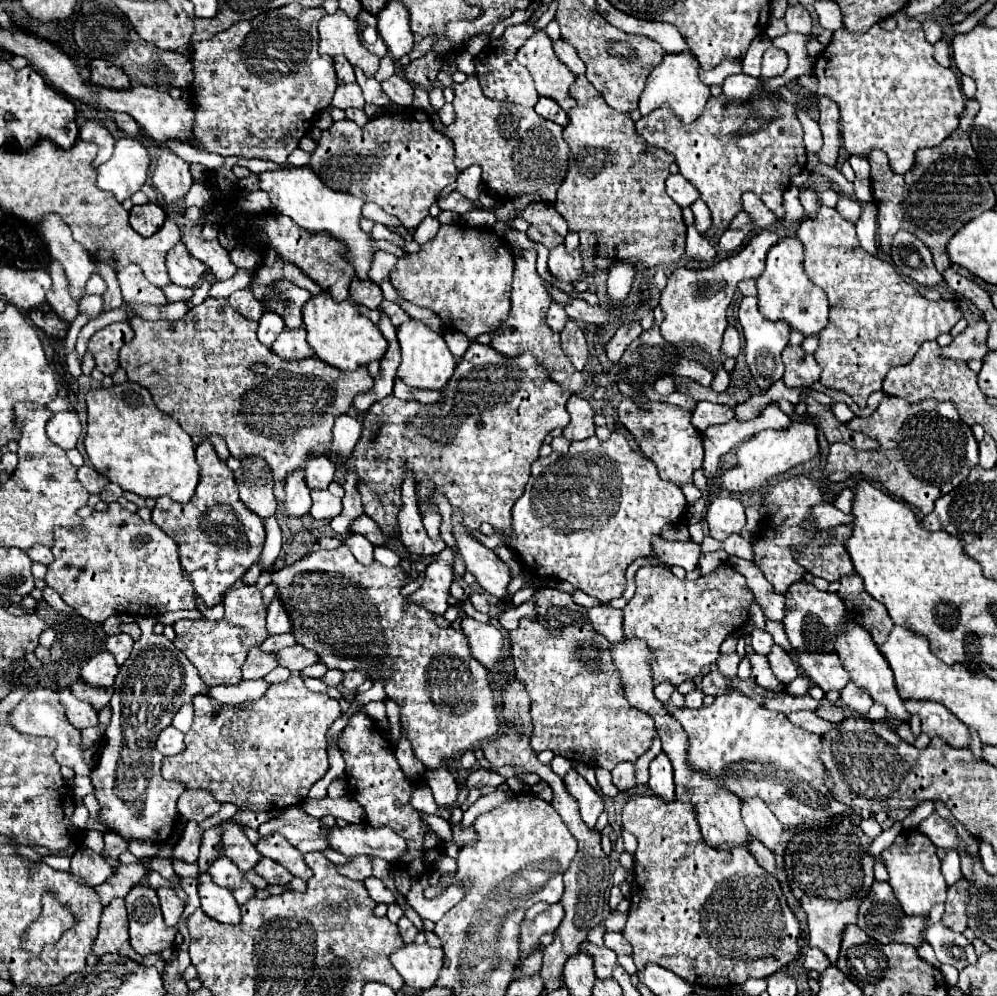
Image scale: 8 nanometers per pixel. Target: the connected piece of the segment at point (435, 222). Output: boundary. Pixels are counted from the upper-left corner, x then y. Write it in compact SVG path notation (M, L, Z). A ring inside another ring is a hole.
M425 217L425 219L421 221L421 225L417 227L417 231L415 231L413 239L415 239L419 245L423 245L423 243L427 243L427 241L431 241L431 239L435 237L435 233L439 231L439 227L441 227L439 219L433 217Z

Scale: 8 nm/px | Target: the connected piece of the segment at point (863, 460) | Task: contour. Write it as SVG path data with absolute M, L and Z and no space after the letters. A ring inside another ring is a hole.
M885 397L879 407L869 417L855 417L849 423L845 423L851 431L861 431L869 437L873 437L879 443L877 451L853 451L853 447L847 447L843 443L833 443L829 449L825 473L831 481L847 481L851 477L867 479L871 483L877 483L885 487L889 493L897 495L899 499L907 501L909 505L917 507L921 513L931 513L935 499L949 493L953 487L957 487L971 471L971 467L979 461L977 441L973 437L973 431L969 425L961 421L961 415L953 401L937 401L937 399L923 399L919 403L907 403L901 397Z

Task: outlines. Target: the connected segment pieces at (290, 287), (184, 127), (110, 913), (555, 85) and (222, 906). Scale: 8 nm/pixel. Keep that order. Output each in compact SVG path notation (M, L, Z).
M279 279L269 285L259 285L259 283L251 281L249 289L261 301L263 311L277 313L289 329L297 329L303 325L301 309L311 297L311 293L307 289L301 289L287 279Z
M133 85L127 91L113 91L113 89L97 89L97 95L101 97L101 109L109 111L123 111L129 113L155 141L167 143L171 139L193 143L193 117L195 111L189 103L183 99L171 99L167 91L157 91L143 85Z
M113 899L109 905L103 907L101 923L99 923L99 935L93 943L93 953L97 957L103 957L107 953L119 953L119 955L125 955L133 961L141 961L143 965L155 965L159 973L163 973L163 969L165 969L165 961L161 955L141 957L129 945L125 899Z
M535 31L517 51L517 61L529 69L539 95L557 101L563 111L575 107L569 87L575 81L573 73L555 57L553 45L545 31Z
M201 873L199 877L199 897L201 897L201 909L219 923L237 923L241 921L239 915L239 903L233 899L233 895L219 887L209 873Z

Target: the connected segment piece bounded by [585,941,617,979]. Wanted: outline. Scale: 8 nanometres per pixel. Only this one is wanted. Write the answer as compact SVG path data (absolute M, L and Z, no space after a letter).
M585 941L585 949L589 949L589 955L595 961L595 975L597 979L611 979L613 969L617 967L617 955L607 947L597 947L589 941Z

